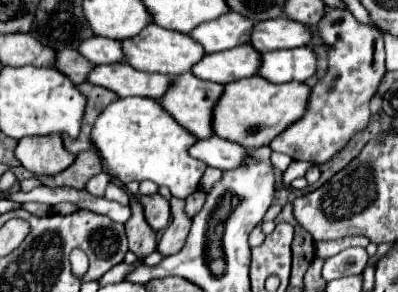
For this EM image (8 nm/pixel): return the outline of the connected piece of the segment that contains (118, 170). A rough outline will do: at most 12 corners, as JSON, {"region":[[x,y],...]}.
{"region":[[118,98],[90,140],[122,184],[186,200],[206,164],[152,98]]}

